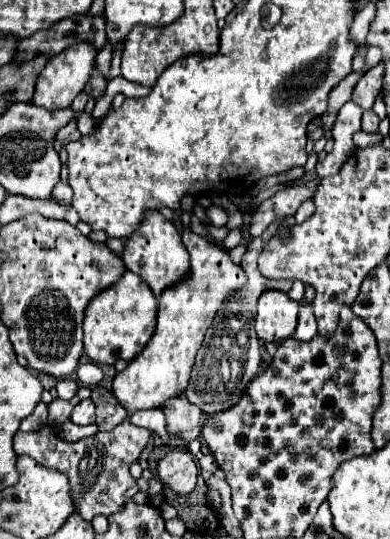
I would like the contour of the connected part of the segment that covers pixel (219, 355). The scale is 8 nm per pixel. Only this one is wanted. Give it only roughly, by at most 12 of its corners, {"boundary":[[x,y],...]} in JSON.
{"boundary":[[249,241],[247,283],[207,329],[187,395],[207,415],[239,403],[261,365],[253,331],[257,299],[287,293],[265,279]]}

